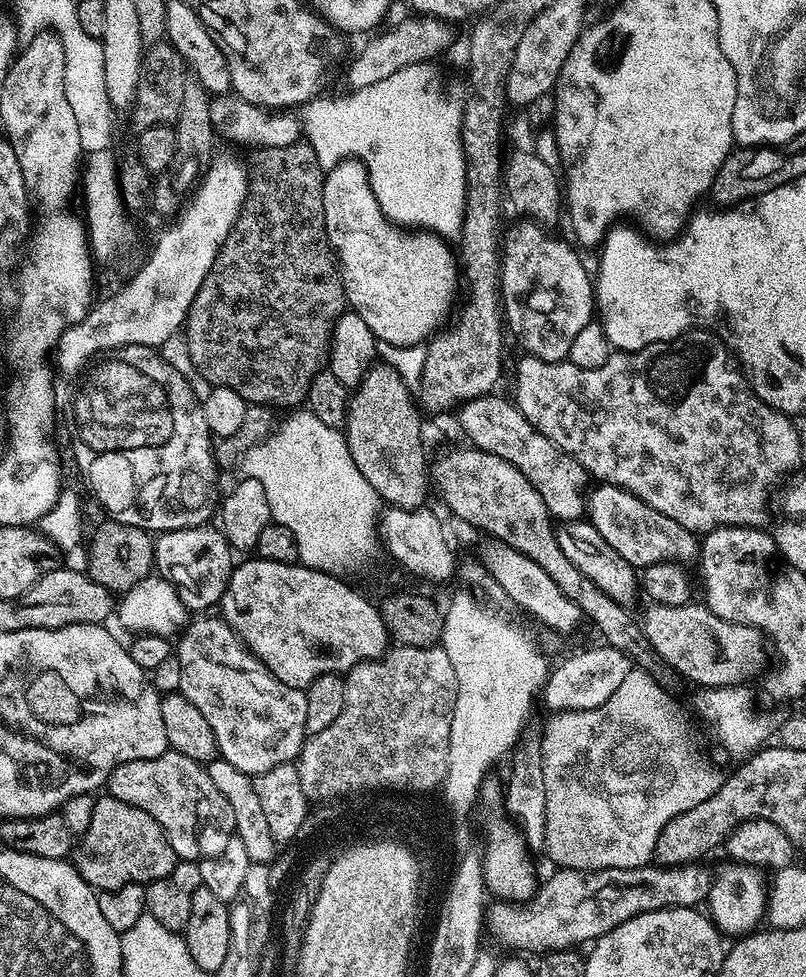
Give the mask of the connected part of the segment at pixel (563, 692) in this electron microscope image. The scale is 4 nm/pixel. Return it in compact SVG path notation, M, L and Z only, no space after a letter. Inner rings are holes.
M609 646L602 648L588 648L585 652L576 652L568 656L560 665L553 667L544 681L542 700L549 708L549 713L581 712L582 710L594 710L602 706L622 686L622 678L631 672L634 665L628 659L626 653L619 652Z

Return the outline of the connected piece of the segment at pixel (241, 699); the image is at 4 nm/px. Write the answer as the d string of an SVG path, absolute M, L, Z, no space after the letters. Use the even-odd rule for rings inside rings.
M192 664L184 672L184 680L192 680L192 688L200 688L200 700L194 706L200 704L198 710L214 732L219 755L231 766L253 777L299 757L306 739L305 689L280 688L282 681L268 684L268 680L260 680L260 684L252 684L248 676L216 668L216 664ZM196 680L204 680L204 684L196 684Z

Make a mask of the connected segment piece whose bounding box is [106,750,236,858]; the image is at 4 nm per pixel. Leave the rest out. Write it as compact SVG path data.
M176 751L163 752L154 759L120 764L108 776L106 788L109 795L148 812L158 824L166 824L166 816L170 824L174 806L188 806L190 812L198 812L199 848L203 857L216 857L235 833L233 808L213 783L207 767Z

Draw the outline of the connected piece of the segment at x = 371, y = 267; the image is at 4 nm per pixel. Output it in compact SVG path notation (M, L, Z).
M344 164L344 168L336 168L336 172L332 172L332 177L324 178L322 206L324 229L340 269L347 307L361 316L377 341L384 343L385 340L396 348L404 348L407 344L423 345L453 311L456 280L458 284L458 264L453 249L451 252L444 245L447 243L435 235L405 234L399 228L385 226L382 210L378 210L378 202L374 202L374 194L370 194L364 181L364 172L360 172L356 164Z

